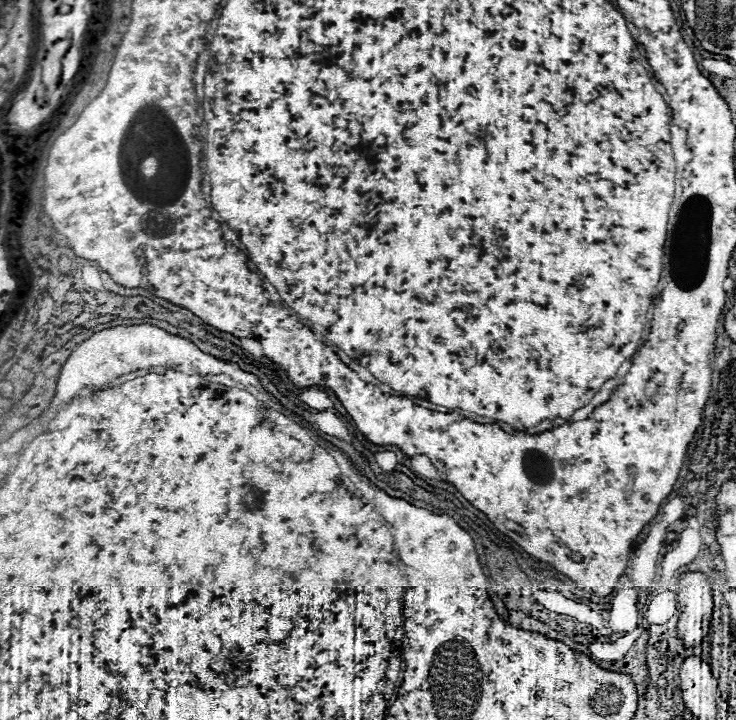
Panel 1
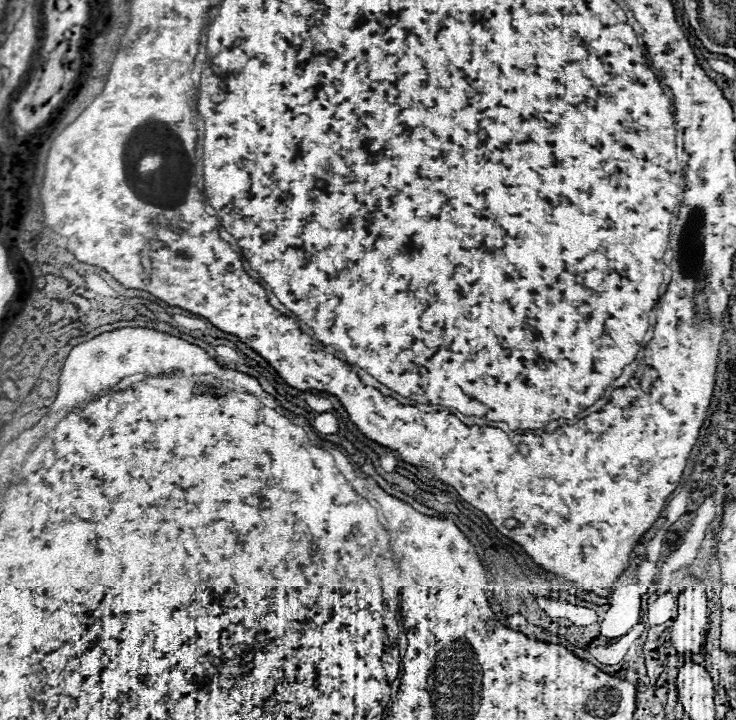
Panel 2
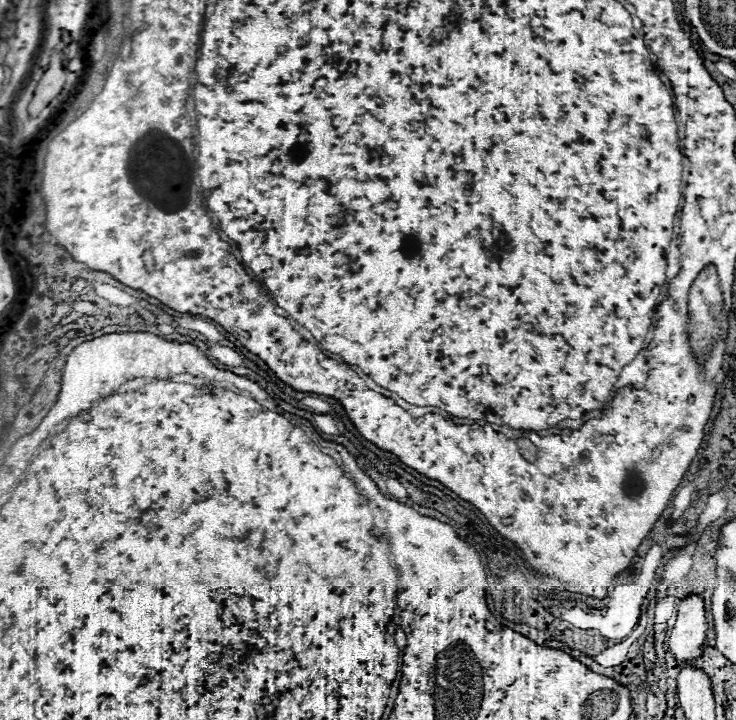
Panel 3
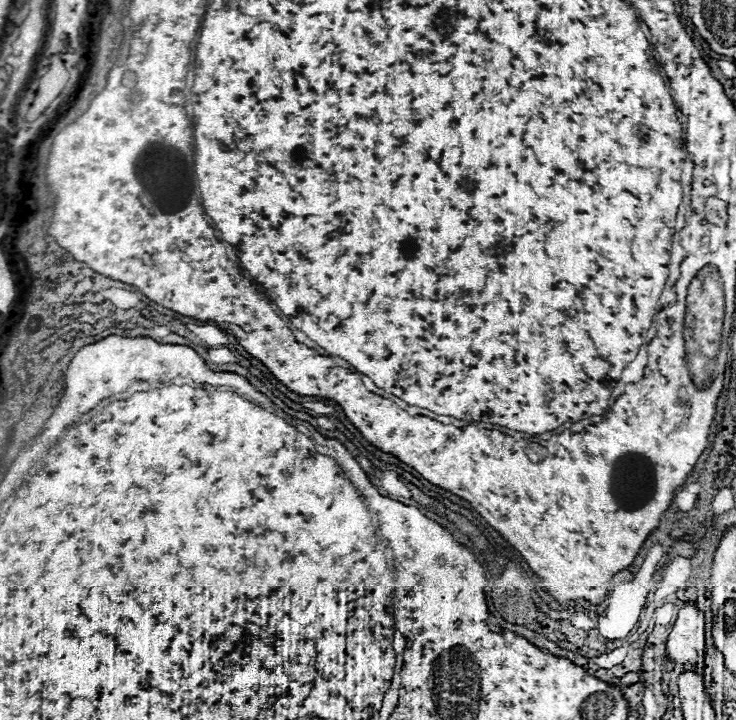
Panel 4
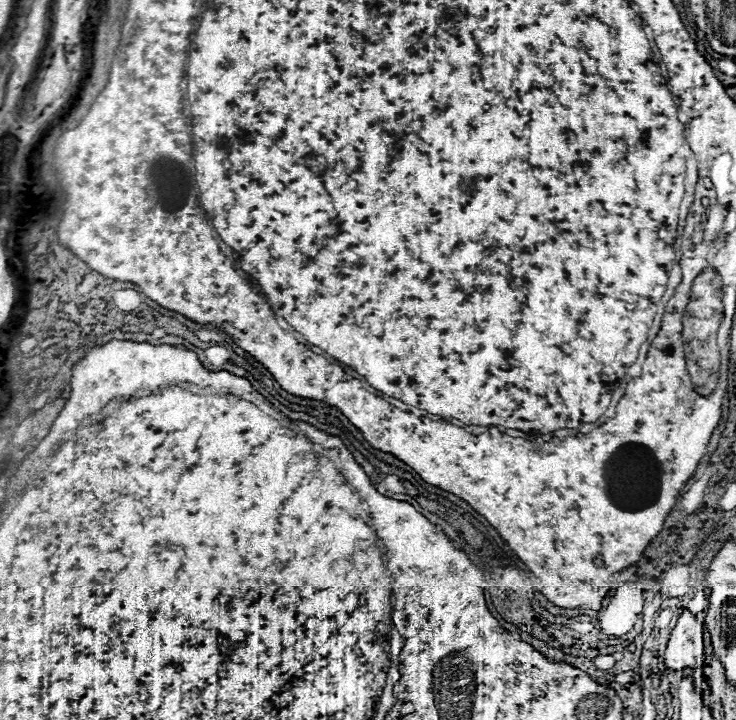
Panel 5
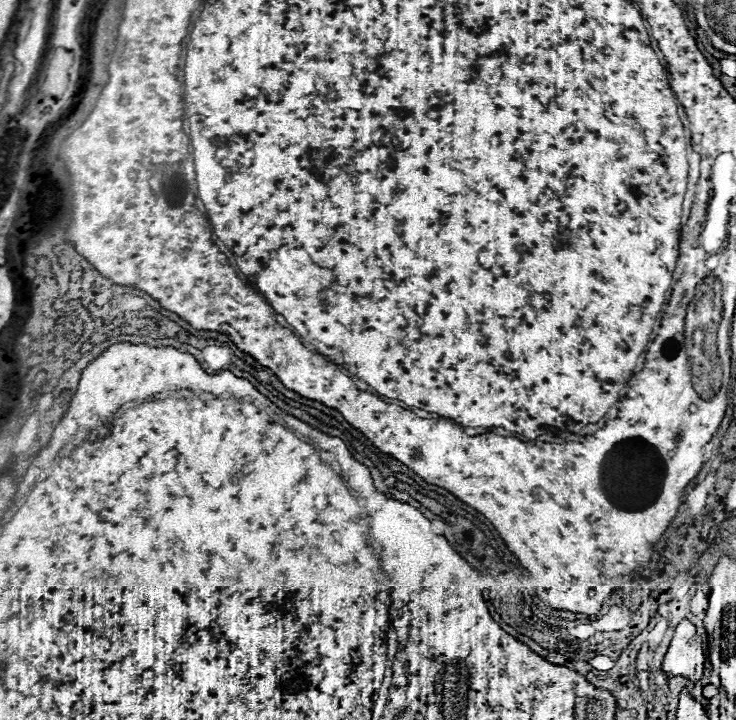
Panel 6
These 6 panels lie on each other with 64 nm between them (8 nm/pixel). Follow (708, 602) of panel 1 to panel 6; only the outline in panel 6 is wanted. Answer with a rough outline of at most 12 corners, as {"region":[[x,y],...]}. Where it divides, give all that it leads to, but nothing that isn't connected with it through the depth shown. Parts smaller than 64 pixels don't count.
{"region":[[678,624],[662,664],[666,678],[698,684],[704,670],[694,624]]}

